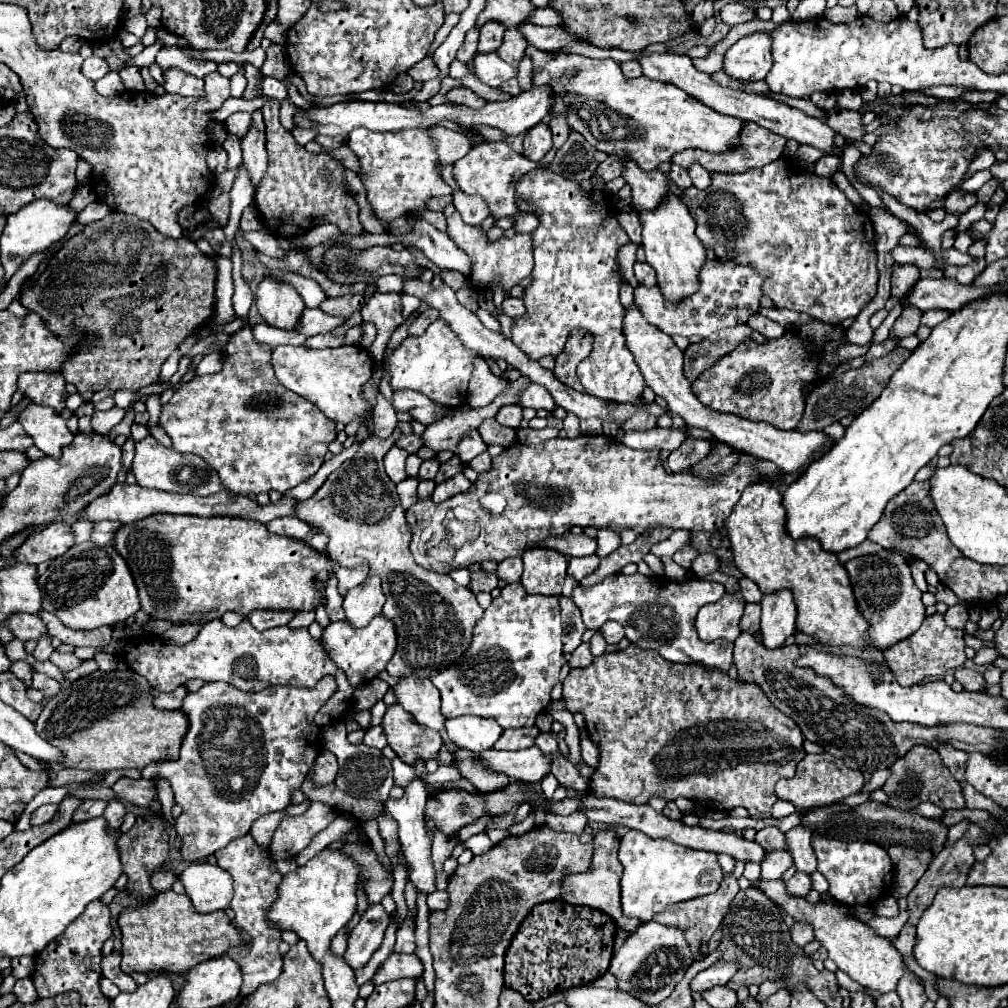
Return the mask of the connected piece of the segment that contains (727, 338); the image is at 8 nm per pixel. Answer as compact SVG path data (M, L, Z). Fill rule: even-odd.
M736 324L730 328L722 328L712 336L704 338L700 344L690 344L684 350L684 372L686 378L698 378L698 374L718 362L722 356L730 354L742 342L750 338L752 328L748 324Z

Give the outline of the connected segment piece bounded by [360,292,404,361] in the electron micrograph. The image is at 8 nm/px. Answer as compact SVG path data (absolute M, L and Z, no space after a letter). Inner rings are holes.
M374 294L362 306L362 320L372 322L377 329L377 337L369 348L369 353L375 361L382 361L386 344L396 330L396 326L404 320L398 306L400 294Z

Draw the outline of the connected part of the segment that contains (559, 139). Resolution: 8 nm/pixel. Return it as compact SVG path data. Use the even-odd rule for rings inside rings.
M554 118L550 120L550 130L552 130L552 142L554 142L554 148L560 148L566 138L568 138L568 126L566 126L566 120L564 118Z

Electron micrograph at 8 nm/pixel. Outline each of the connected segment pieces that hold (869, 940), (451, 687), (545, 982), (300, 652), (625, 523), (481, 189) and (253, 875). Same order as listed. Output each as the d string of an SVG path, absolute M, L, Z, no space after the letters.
M758 878L752 882L754 888L762 890L772 902L776 902L782 910L786 910L794 922L798 924L810 924L814 930L816 940L828 950L830 958L836 962L836 966L846 972L852 980L862 984L870 990L890 992L896 990L898 978L902 978L902 954L894 948L894 942L890 938L878 936L866 922L850 918L846 906L838 902L808 902L806 898L792 896L786 890L784 880L764 880Z
M506 584L500 596L484 610L484 616L474 628L474 638L470 650L454 664L450 670L442 670L432 678L432 684L442 694L442 714L446 718L456 718L464 714L496 718L500 726L522 728L534 726L540 712L546 712L550 704L550 692L558 684L558 674L564 664L562 652L562 620L556 596L534 596L524 590L522 584Z
M562 900L534 906L506 950L504 986L520 992L528 1002L536 1002L556 992L592 984L608 972L614 930L610 916L586 906L572 906Z
M220 618L210 620L202 626L200 634L192 642L182 646L168 644L160 636L152 634L130 638L128 642L124 642L122 658L132 670L142 674L154 688L162 692L174 692L180 684L186 684L192 678L200 678L206 682L222 680L236 686L238 690L258 692L274 684L314 688L324 676L332 676L338 688L320 708L320 712L316 712L318 726L326 726L336 718L340 720L348 710L354 692L354 688L346 682L346 674L342 674L342 670L338 670L338 666L334 666L330 658L326 658L326 652L322 652L320 642L310 636L308 628L276 626L258 632L246 618L234 628L228 628Z
M582 434L578 438L552 438L540 444L514 442L502 454L492 458L490 470L478 474L478 480L470 490L456 494L442 504L434 504L430 498L418 498L416 504L406 510L406 520L412 530L412 556L422 568L448 574L458 568L468 568L470 564L482 564L484 560L502 562L510 556L522 556L528 548L546 538L564 536L572 526L612 528L614 532L632 528L638 534L656 526L714 532L722 530L746 484L764 478L752 466L736 464L724 474L724 478L706 484L706 480L700 480L690 472L666 472L658 454L660 450L632 450L610 436Z
M484 142L474 146L464 158L460 158L454 164L454 178L460 186L462 192L470 194L470 196L482 196L490 208L490 214L500 220L500 218L512 218L512 228L518 234L528 234L530 230L534 230L538 226L538 218L534 218L534 214L530 212L522 212L516 206L516 198L514 198L514 182L534 170L538 164L526 160L522 154L516 154L514 150L510 150L508 144L504 142Z
M252 836L240 838L238 842L230 842L230 846L218 850L214 854L218 858L218 866L228 870L234 878L234 898L230 902L230 908L234 910L236 926L248 936L248 942L242 946L234 946L228 950L228 956L234 958L244 974L244 984L240 988L240 994L252 994L260 984L272 982L282 972L282 956L278 952L278 944L281 942L281 931L278 926L268 922L268 910L278 898L278 884L282 882L282 876L276 870L276 864L272 856L258 848L252 840Z

